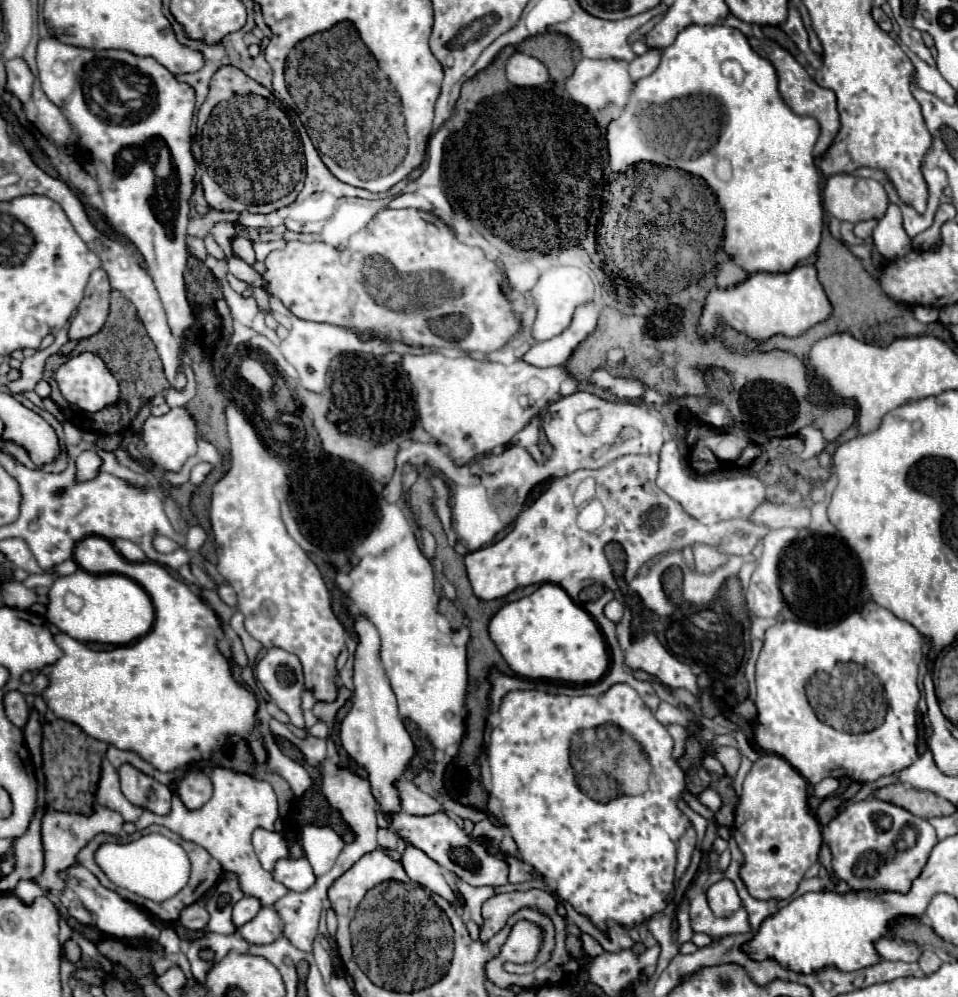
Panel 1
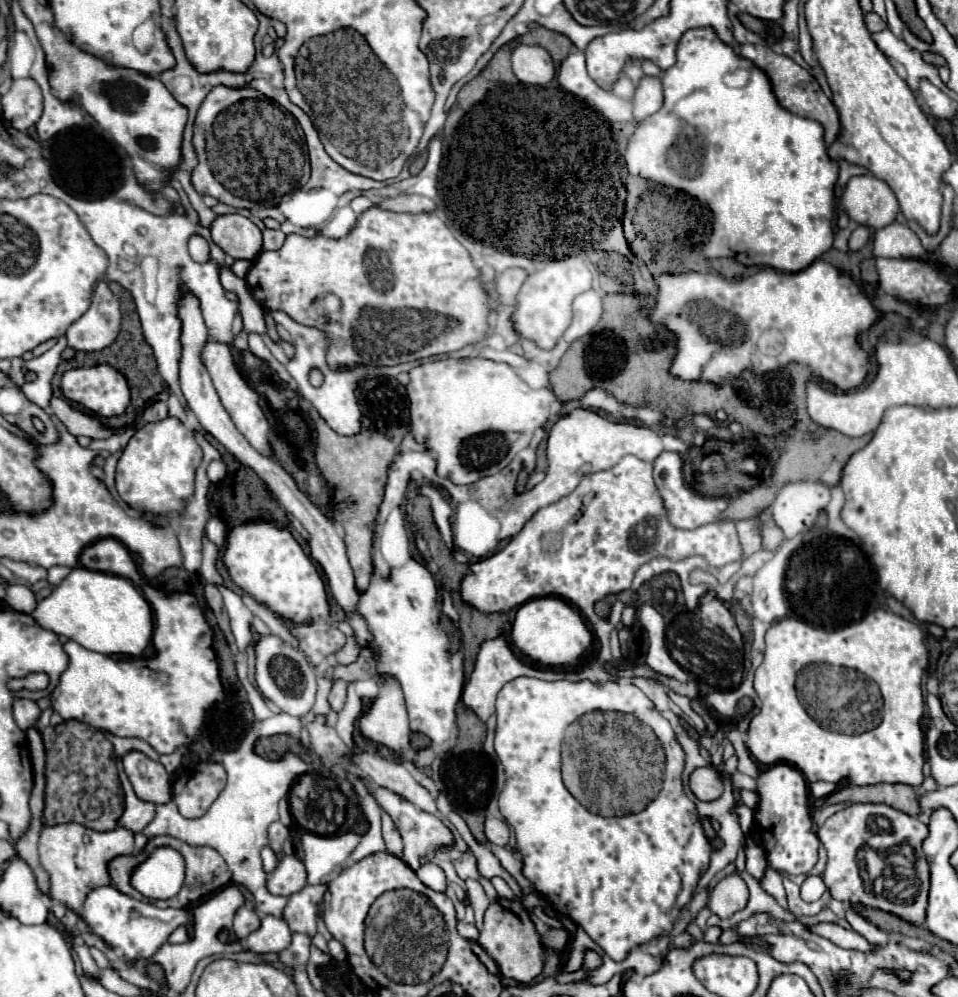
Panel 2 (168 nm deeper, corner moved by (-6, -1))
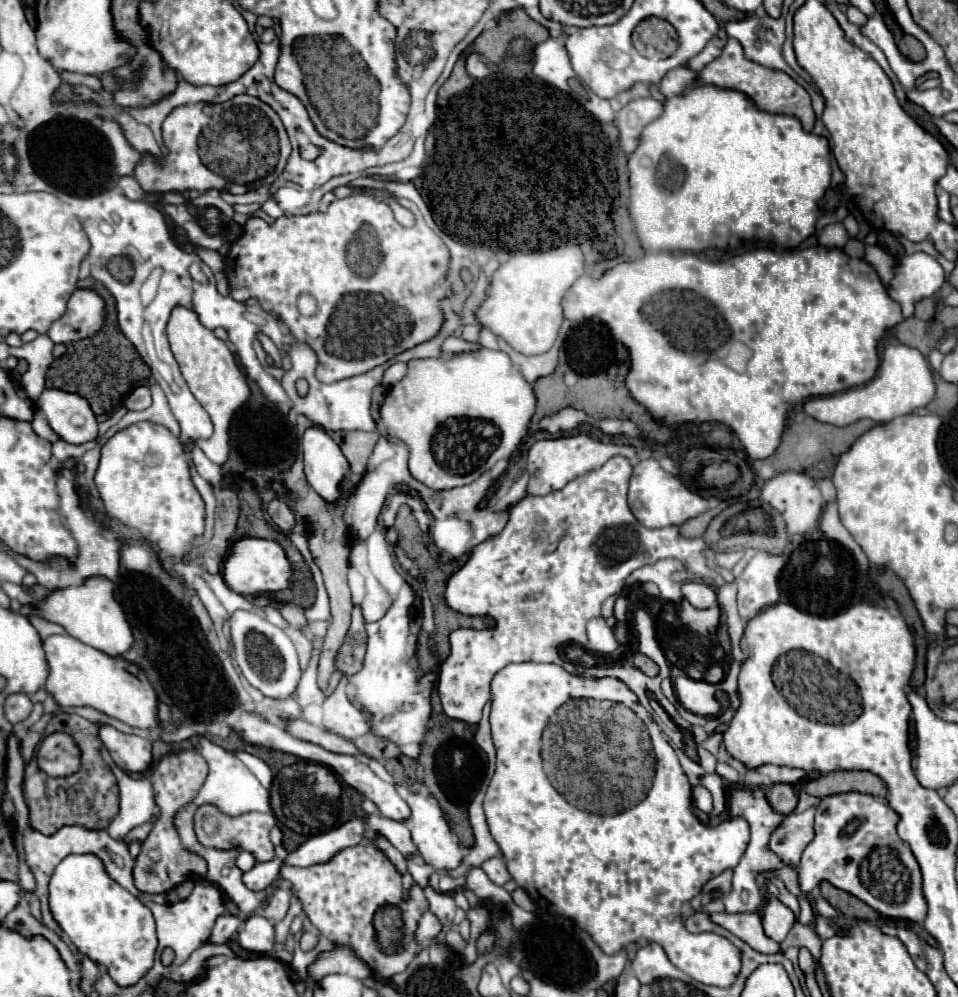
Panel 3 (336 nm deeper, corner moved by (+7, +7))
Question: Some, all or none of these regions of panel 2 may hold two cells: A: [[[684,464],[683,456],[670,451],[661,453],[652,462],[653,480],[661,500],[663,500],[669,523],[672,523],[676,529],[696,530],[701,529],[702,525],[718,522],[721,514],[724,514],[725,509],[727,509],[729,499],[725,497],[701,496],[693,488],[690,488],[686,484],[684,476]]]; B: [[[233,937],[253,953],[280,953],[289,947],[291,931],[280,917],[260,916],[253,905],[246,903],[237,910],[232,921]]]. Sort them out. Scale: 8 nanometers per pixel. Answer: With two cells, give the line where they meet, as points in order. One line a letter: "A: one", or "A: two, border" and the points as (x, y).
A: one
B: two, border (261, 917), (258, 927), (242, 940)

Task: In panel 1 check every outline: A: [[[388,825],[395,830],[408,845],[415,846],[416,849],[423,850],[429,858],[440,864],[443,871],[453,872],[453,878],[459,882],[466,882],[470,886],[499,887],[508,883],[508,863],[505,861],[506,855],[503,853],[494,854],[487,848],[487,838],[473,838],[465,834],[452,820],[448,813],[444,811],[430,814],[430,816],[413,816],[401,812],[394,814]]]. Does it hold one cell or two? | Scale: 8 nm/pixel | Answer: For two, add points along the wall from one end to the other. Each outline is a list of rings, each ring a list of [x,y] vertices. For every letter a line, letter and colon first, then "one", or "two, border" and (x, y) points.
A: one

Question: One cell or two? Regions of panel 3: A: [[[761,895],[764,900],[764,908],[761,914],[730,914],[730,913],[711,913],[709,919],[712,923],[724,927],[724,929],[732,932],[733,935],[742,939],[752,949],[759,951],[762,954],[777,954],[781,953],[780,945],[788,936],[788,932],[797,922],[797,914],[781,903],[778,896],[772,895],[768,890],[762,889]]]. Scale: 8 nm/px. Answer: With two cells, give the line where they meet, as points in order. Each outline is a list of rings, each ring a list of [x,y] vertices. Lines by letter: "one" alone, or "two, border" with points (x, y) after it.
A: two, border (761, 914), (761, 928), (763, 932), (778, 944)

